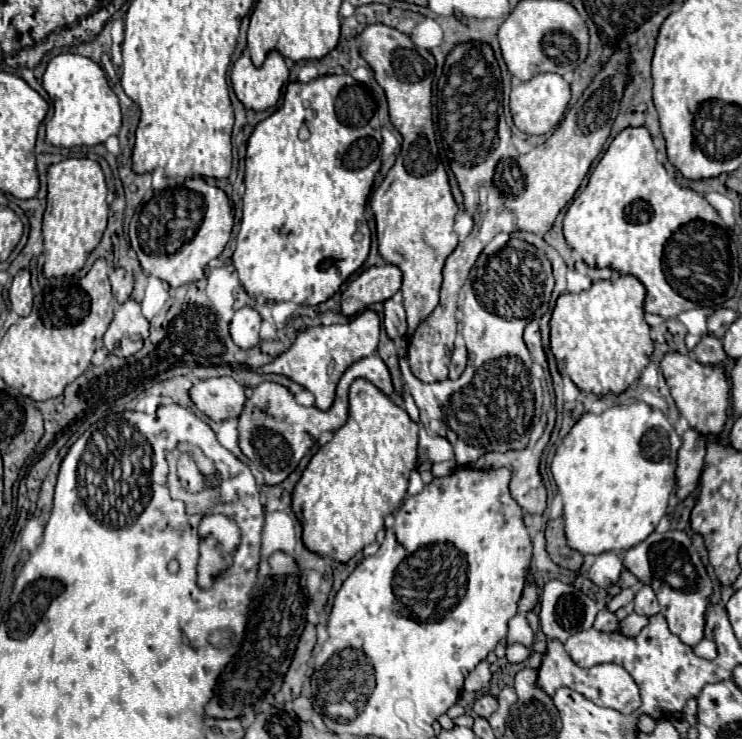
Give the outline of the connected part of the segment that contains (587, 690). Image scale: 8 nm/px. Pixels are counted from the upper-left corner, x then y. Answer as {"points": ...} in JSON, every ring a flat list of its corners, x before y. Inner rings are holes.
{"points":[[549,640,549,648,543,654,543,662,539,668,539,686,549,696,553,696,559,686,569,686,569,688,577,690,579,694,583,694,587,700,591,700,599,706,619,710,623,714,631,714,641,706,639,688,637,688,635,680,631,678,631,674,627,674,627,670,623,666,619,666,619,664,597,664,589,670,583,670,571,662,571,658,563,650,563,644,555,642,555,640]]}

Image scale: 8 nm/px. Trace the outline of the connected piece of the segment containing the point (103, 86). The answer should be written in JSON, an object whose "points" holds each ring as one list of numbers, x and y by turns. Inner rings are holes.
{"points":[[59,54,55,56,45,74,43,88,53,104,53,116,47,120,47,144,51,146,95,146,103,144,121,128,119,98,109,88,105,72,87,56]]}

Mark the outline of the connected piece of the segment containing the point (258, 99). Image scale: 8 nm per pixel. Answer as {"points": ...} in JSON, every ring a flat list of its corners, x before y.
{"points":[[271,52,261,68,255,68,249,54,243,54,231,66,231,84,235,96,247,110,267,110,281,98,281,88,289,76,279,52]]}

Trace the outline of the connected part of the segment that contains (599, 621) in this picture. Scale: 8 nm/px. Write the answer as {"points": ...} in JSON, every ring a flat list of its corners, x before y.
{"points":[[603,608,603,610,599,610,599,614,597,614,597,618,595,618,593,628,603,630,603,632,615,632,615,630,619,628,619,620,615,618,615,614,613,614,613,612,609,612,607,608]]}

